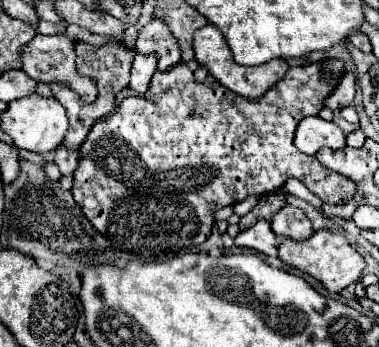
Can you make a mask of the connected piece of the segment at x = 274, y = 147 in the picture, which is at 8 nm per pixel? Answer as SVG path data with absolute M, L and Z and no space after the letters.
M193 59L189 62L178 63L168 70L168 72L160 73L156 71L152 77L149 90L145 95L136 95L135 91L130 88L122 90L116 95L115 111L111 115L99 119L91 127L91 131L89 131L87 139L83 141L83 145L79 147L79 167L73 173L73 189L71 189L73 199L83 209L83 213L91 221L91 225L99 233L103 233L105 239L115 249L133 253L133 255L137 255L137 257L141 257L145 261L167 261L171 257L177 257L177 255L185 253L187 249L197 247L203 241L207 241L207 237L211 235L211 229L213 229L213 213L217 209L223 209L227 205L235 205L235 203L243 201L249 195L265 195L265 193L279 191L289 177L297 177L299 181L303 181L311 193L315 193L323 203L329 203L329 205L343 205L343 203L347 203L355 195L355 181L351 181L349 177L343 177L343 175L339 175L339 173L335 173L331 169L325 169L317 161L317 157L303 155L303 153L299 153L293 147L293 129L297 129L297 125L299 125L301 119L305 119L309 115L317 115L323 109L323 101L325 101L327 93L331 93L331 89L335 87L335 81L339 81L339 77L343 75L343 63L339 59L325 59L325 61L309 63L309 65L303 65L303 67L289 67L289 71L285 73L285 77L277 85L273 85L259 99L237 97L235 93L231 93L229 89L225 89L223 85L219 85L215 79L207 77L206 72L207 69Z

